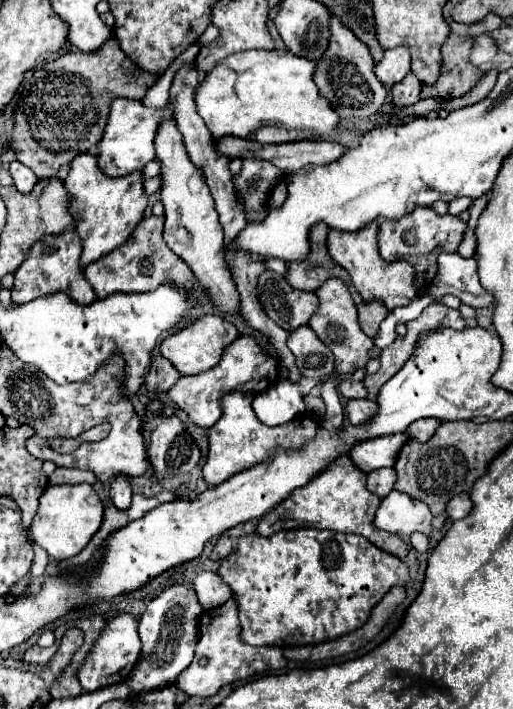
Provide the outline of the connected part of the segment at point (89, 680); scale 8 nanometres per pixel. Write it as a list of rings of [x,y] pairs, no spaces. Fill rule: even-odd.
[[[121,613],[105,625],[101,637],[95,641],[93,653],[87,655],[87,659],[83,663],[83,669],[79,671],[79,681],[81,681],[81,685],[87,685],[85,691],[95,691],[99,687],[125,683],[133,665],[137,663],[139,655],[141,655],[139,621],[137,621],[137,617],[133,617],[129,613]]]

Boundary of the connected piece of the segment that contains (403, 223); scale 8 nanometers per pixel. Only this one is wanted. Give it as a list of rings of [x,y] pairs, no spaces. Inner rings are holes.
[[[431,207],[415,209],[413,213],[405,215],[401,221],[383,221],[379,225],[379,251],[385,261],[409,261],[417,269],[417,279],[421,281],[421,289],[429,281],[433,281],[437,273],[437,255],[443,251],[457,251],[459,243],[463,241],[467,223],[453,215],[439,215]]]

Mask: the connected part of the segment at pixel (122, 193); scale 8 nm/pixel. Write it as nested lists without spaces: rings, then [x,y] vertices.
[[[81,153],[73,159],[71,171],[65,179],[65,187],[73,197],[71,213],[77,217],[75,229],[83,239],[83,267],[97,261],[105,253],[117,249],[131,237],[137,223],[143,219],[145,207],[149,205],[149,197],[145,195],[143,183],[143,171],[133,171],[123,177],[107,177],[97,163],[97,155]]]

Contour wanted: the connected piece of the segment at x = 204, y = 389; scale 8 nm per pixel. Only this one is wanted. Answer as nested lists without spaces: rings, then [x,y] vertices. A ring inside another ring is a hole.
[[[239,335],[229,347],[223,349],[223,359],[209,371],[197,375],[183,375],[177,385],[169,391],[169,399],[175,401],[183,411],[187,411],[189,419],[201,427],[213,427],[221,419],[221,399],[225,393],[233,391],[253,391],[261,393],[277,383],[277,371],[269,369],[269,357],[263,353],[259,341],[251,335]]]

